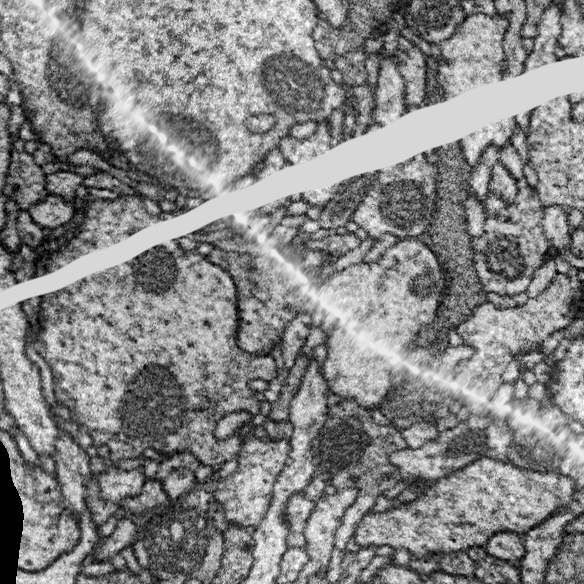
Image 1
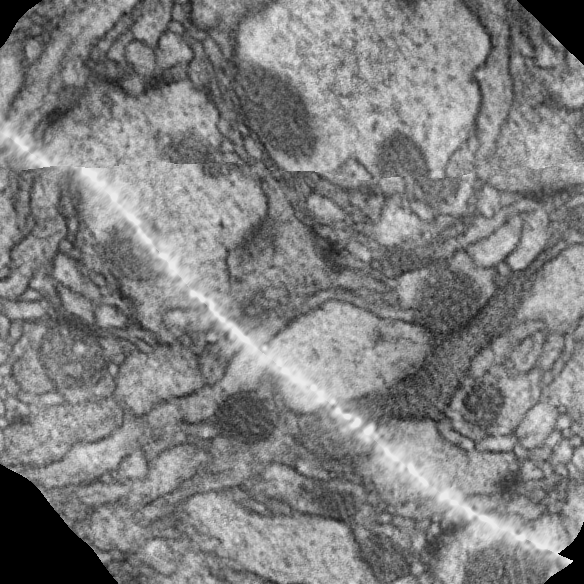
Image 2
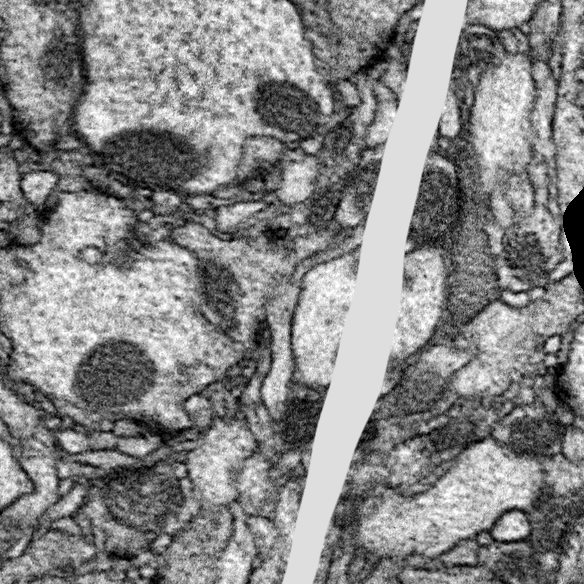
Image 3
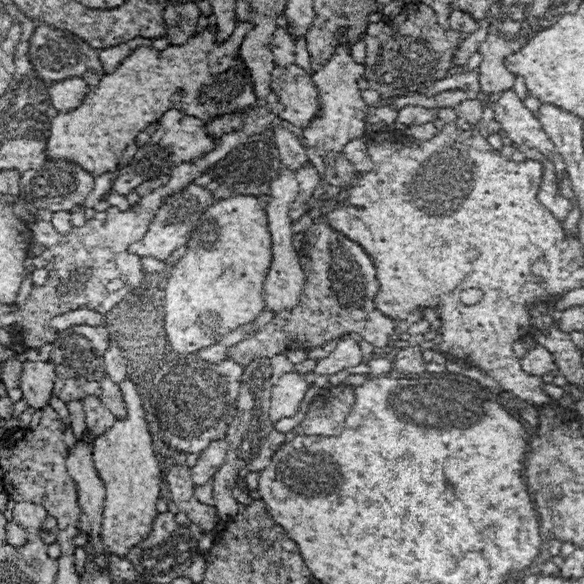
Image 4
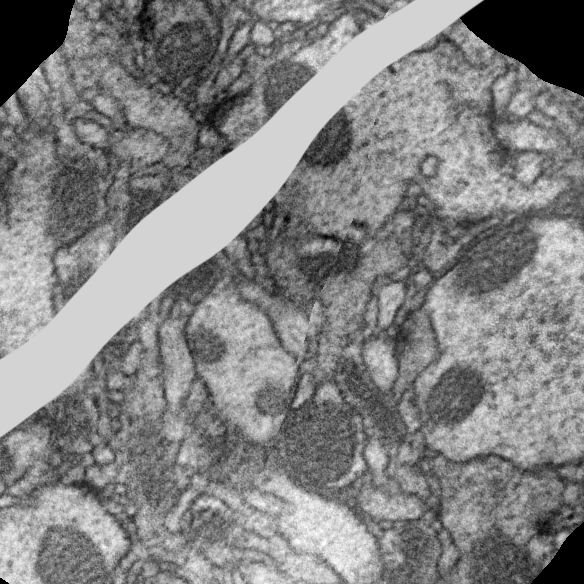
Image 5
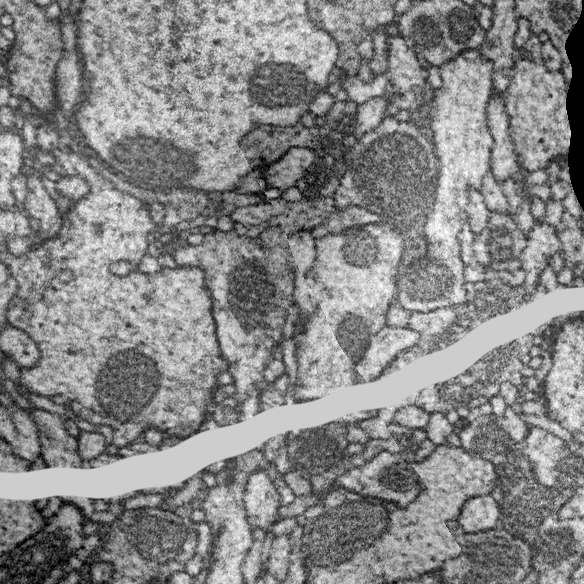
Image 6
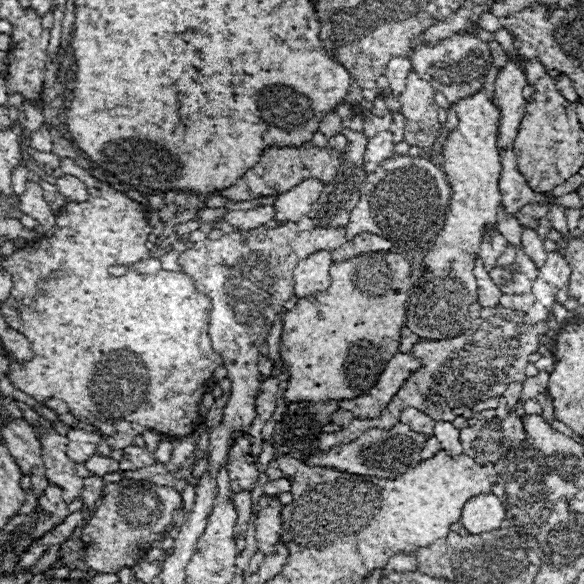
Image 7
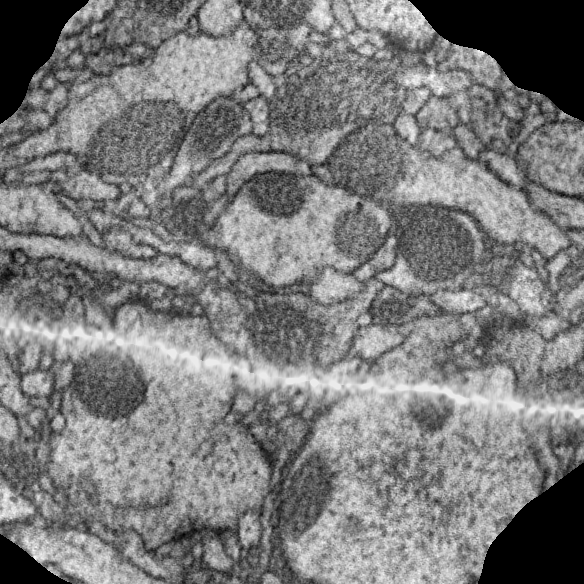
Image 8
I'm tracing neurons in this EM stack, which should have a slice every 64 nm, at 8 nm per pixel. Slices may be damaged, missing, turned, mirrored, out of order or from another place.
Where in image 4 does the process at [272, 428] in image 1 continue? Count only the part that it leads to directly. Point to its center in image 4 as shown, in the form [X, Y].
[293, 156]

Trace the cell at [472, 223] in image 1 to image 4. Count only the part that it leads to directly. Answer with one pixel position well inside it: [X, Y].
[114, 363]

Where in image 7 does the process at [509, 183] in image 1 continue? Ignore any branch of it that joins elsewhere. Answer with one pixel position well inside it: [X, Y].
[507, 225]

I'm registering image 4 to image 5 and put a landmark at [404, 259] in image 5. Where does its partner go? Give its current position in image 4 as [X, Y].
[384, 341]

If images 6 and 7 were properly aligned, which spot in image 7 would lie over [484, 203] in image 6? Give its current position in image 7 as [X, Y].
[496, 226]

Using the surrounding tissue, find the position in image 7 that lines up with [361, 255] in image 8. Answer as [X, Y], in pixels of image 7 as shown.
[357, 262]

